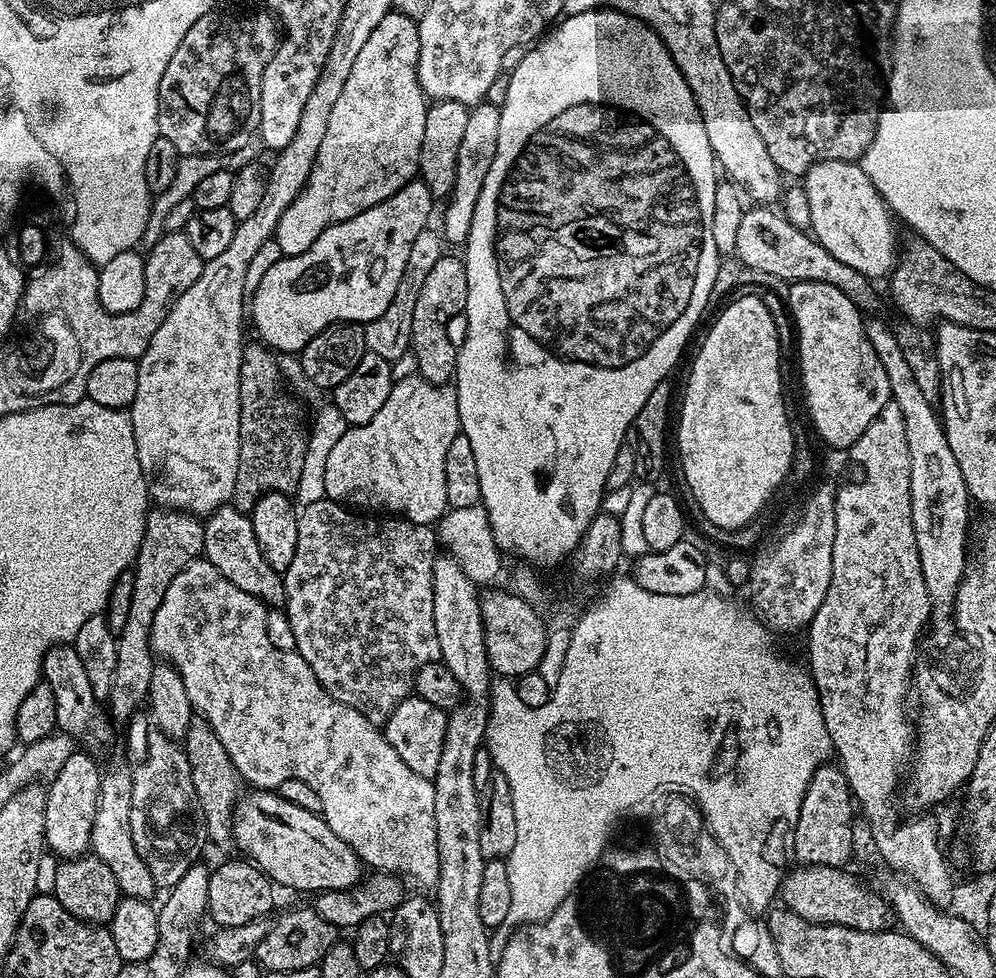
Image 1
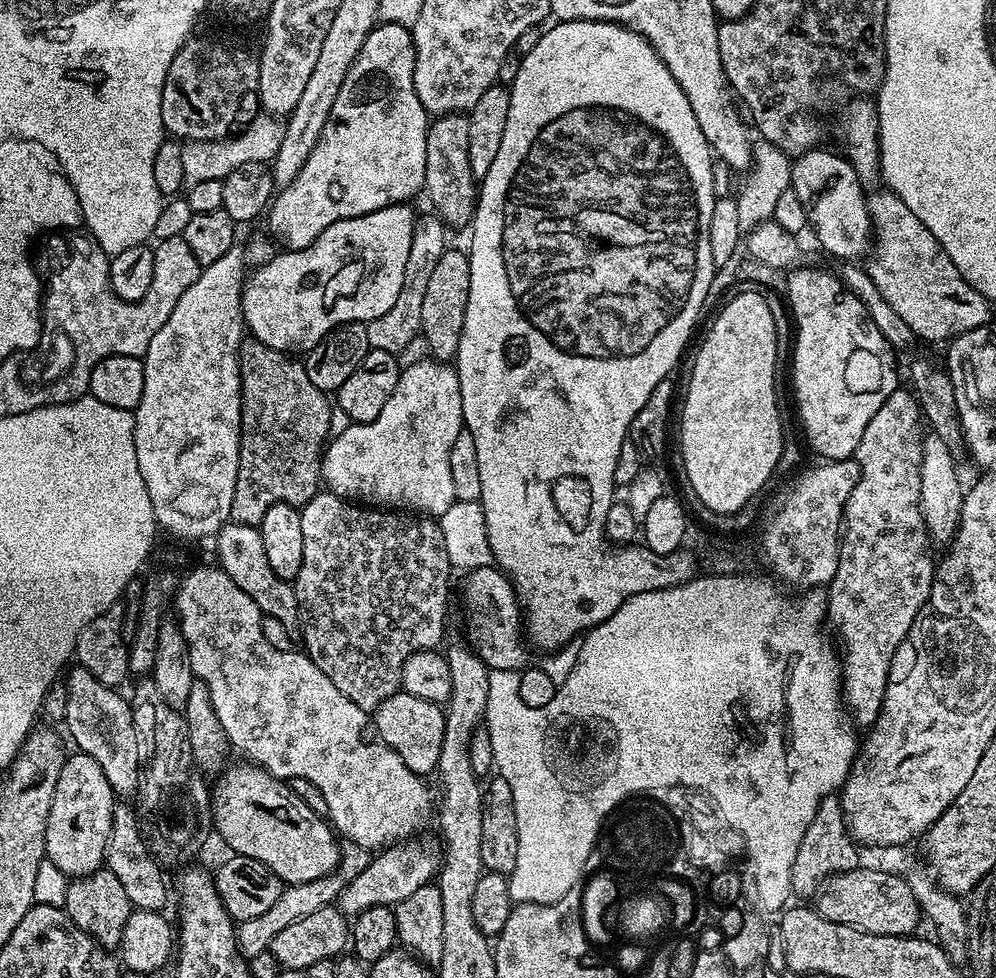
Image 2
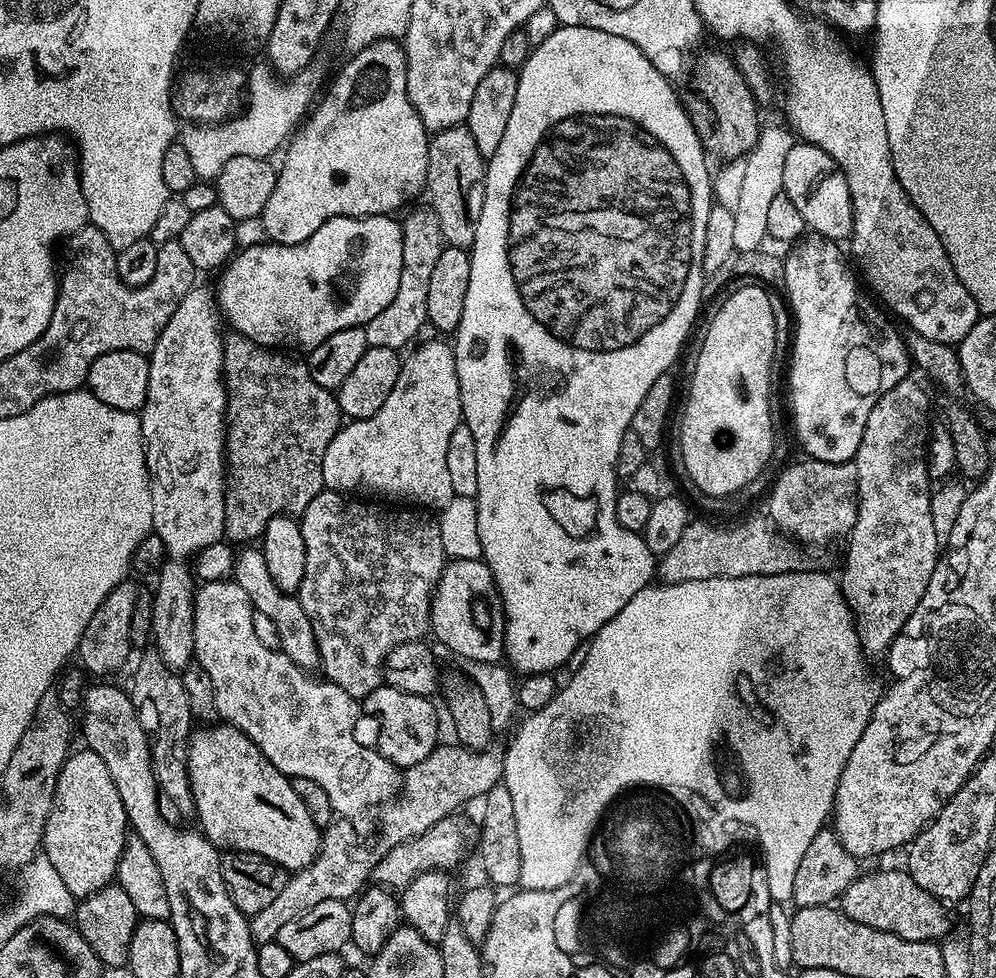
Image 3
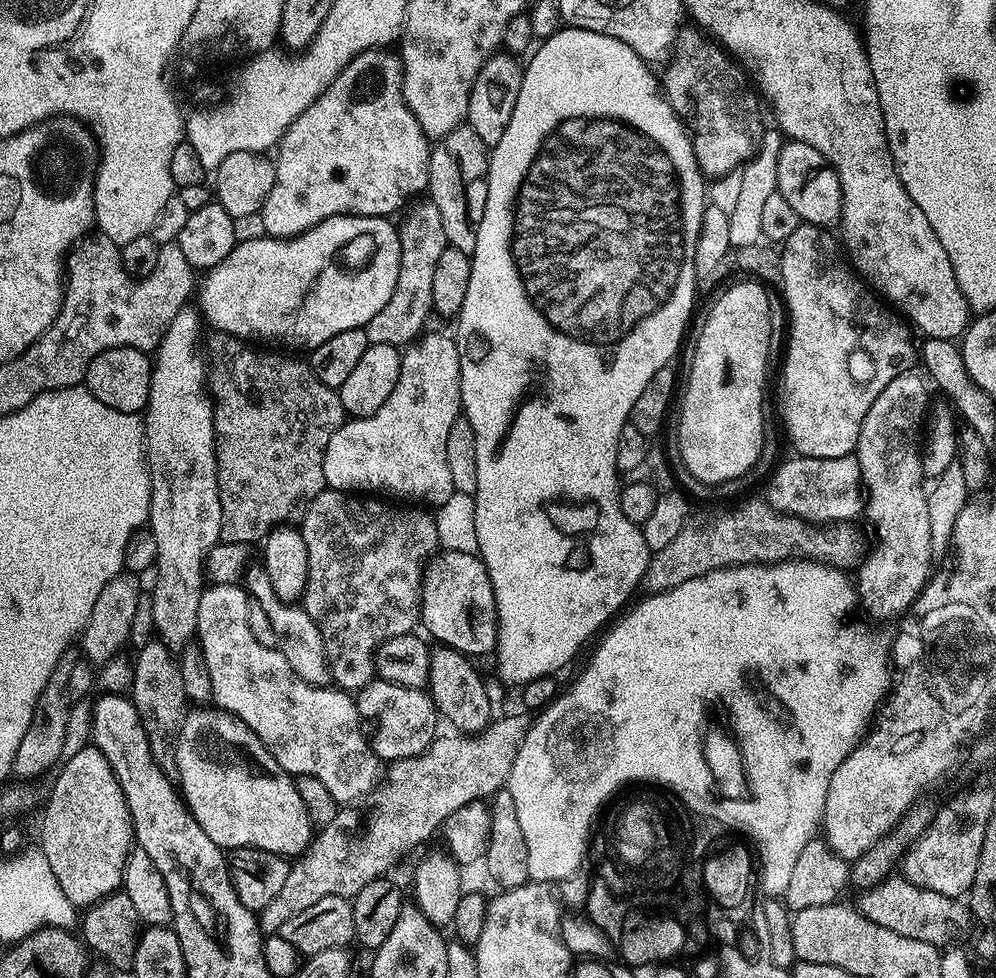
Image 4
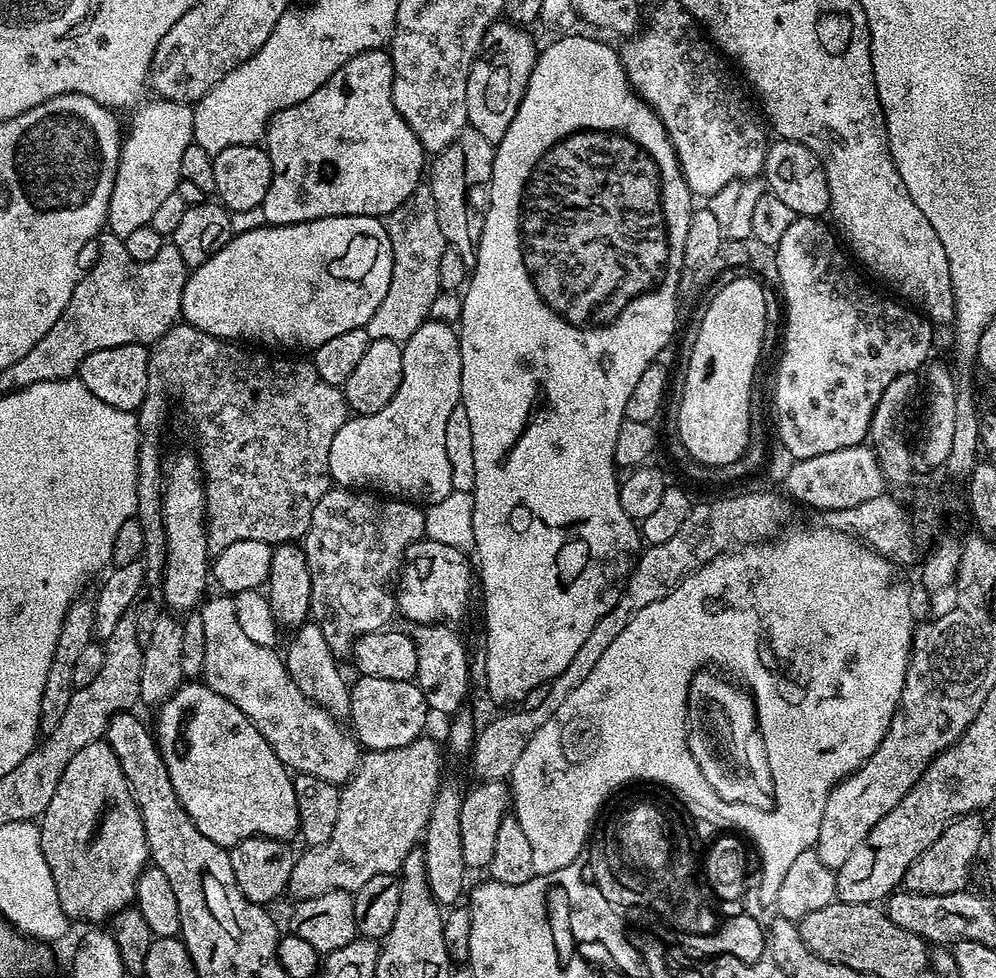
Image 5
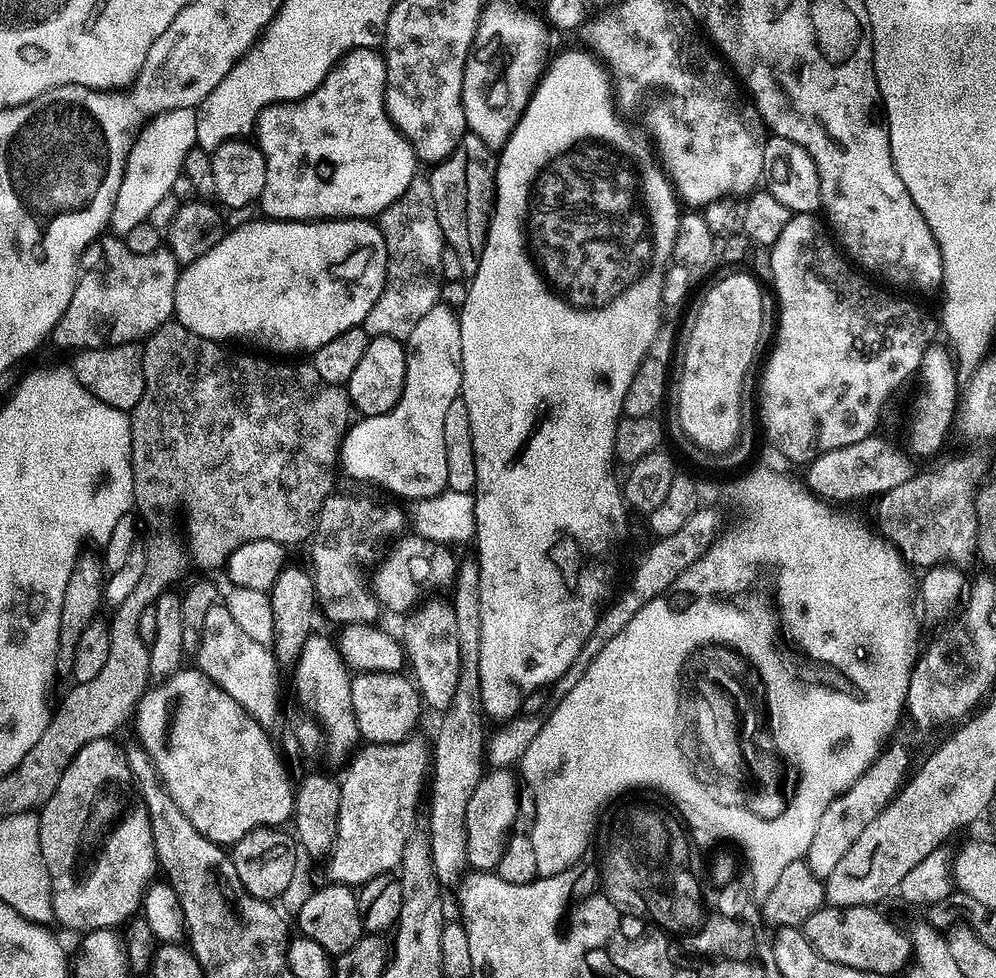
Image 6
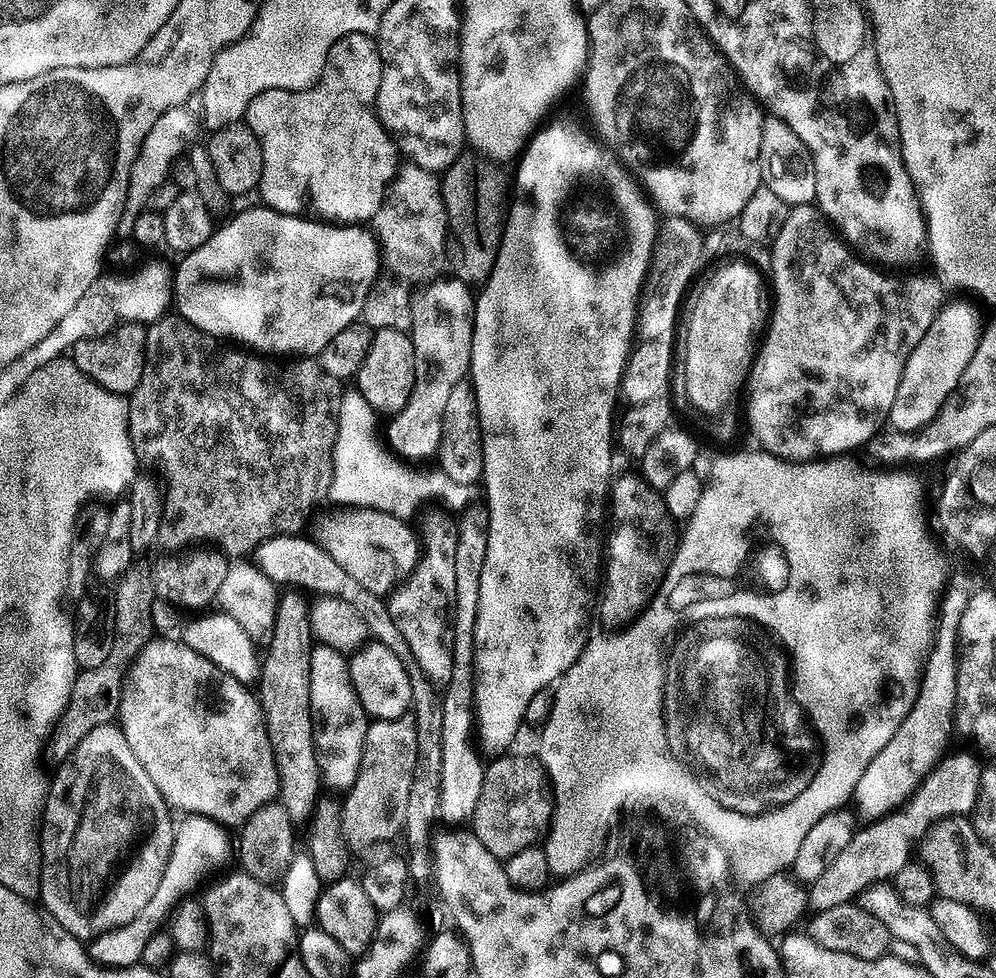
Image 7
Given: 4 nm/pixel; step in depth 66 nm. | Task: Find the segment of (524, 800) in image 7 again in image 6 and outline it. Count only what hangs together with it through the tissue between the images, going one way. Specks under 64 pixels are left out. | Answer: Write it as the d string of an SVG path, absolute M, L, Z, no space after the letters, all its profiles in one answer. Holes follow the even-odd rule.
M497 767L485 771L478 786L474 786L474 794L470 794L470 802L466 802L468 863L473 869L479 872L490 872L498 866L504 853L506 837L513 831L512 823L520 812L519 787L521 788L521 785L518 783L515 771Z

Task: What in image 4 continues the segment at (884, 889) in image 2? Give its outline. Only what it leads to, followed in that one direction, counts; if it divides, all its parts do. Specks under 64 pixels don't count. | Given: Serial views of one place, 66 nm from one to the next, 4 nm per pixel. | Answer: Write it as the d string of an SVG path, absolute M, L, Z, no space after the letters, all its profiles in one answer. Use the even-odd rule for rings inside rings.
M892 874L888 879L865 891L858 901L863 916L878 926L886 926L886 930L894 930L894 934L902 934L902 938L918 938L918 942L930 942L937 946L952 946L963 936L968 936L974 927L974 919L969 905L963 899L934 894L934 890L922 890L922 886L914 886L914 882L905 880L903 875Z

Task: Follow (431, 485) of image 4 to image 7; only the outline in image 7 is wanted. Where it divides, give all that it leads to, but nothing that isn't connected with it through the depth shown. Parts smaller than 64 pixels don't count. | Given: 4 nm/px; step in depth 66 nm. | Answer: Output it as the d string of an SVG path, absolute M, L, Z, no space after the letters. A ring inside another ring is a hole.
M441 278L433 280L415 297L412 307L412 327L410 335L414 346L414 386L410 398L402 411L395 413L388 424L386 444L397 457L408 460L424 460L427 456L435 457L440 450L442 438L442 410L446 410L448 395L454 386L465 383L469 375L470 354L472 353L472 310L474 292L463 279Z

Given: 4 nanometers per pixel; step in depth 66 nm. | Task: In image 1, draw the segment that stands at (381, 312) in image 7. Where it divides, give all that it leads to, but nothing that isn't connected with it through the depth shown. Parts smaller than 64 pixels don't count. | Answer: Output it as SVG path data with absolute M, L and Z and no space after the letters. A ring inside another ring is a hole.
M431 227L424 228L418 234L418 238L414 238L414 246L410 246L410 258L406 258L406 270L402 274L402 282L398 282L398 290L394 294L394 298L390 302L390 306L386 306L386 310L378 318L367 321L364 324L364 337L366 338L366 346L368 351L379 354L381 358L386 358L393 362L399 362L403 356L409 355L412 347L412 327L414 326L414 305L418 303L418 294L422 290L422 282L426 282L426 274L430 274L431 268L438 262L438 258L445 255L446 244L442 239L439 231L432 232Z

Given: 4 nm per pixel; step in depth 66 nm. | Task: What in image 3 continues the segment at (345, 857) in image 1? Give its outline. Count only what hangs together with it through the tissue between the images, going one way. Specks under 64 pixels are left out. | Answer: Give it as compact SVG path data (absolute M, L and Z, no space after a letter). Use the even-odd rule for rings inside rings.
M220 722L217 725L217 728L197 727L188 738L188 780L192 783L192 807L195 819L200 819L201 826L199 825L199 827L202 829L203 835L207 836L208 841L216 845L217 849L253 852L262 858L270 858L275 864L281 864L289 873L299 872L301 868L309 868L320 855L322 830L314 822L314 818L310 818L310 810L306 810L306 802L302 798L298 798L298 794L294 794L291 779L284 776L278 770L278 766L274 766L274 762L270 762L270 758L266 758L266 754L262 754L262 750L258 750L258 746L254 746L254 742L250 742L248 735L227 722Z

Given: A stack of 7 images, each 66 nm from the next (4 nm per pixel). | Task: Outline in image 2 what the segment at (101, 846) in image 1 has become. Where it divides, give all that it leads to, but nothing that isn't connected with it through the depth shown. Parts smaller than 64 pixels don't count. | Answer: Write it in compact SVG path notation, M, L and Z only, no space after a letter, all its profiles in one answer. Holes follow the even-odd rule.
M124 806L117 807L112 816L112 829L108 839L108 855L106 867L117 876L118 882L126 890L126 898L130 898L133 909L158 912L167 909L170 900L170 884L164 881L161 861L148 850L144 833L140 831L140 820L137 813Z

